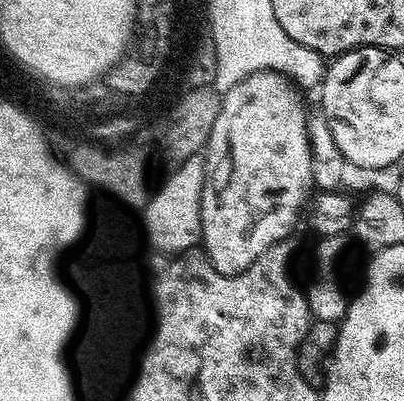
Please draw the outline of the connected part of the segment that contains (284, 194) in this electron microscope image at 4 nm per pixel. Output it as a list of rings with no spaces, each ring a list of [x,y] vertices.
[[[261,70],[249,74],[222,96],[219,115],[204,149],[203,190],[199,200],[199,214],[202,217],[200,242],[202,246],[210,245],[219,270],[236,271],[246,266],[247,261],[267,243],[287,241],[298,222],[298,213],[301,210],[303,213],[311,197],[314,177],[308,113],[298,94],[301,94],[299,87],[290,79],[274,70]]]

